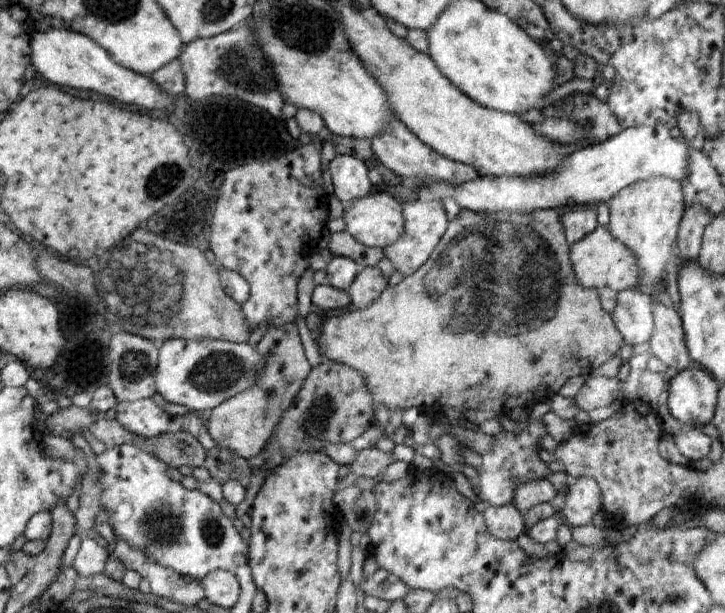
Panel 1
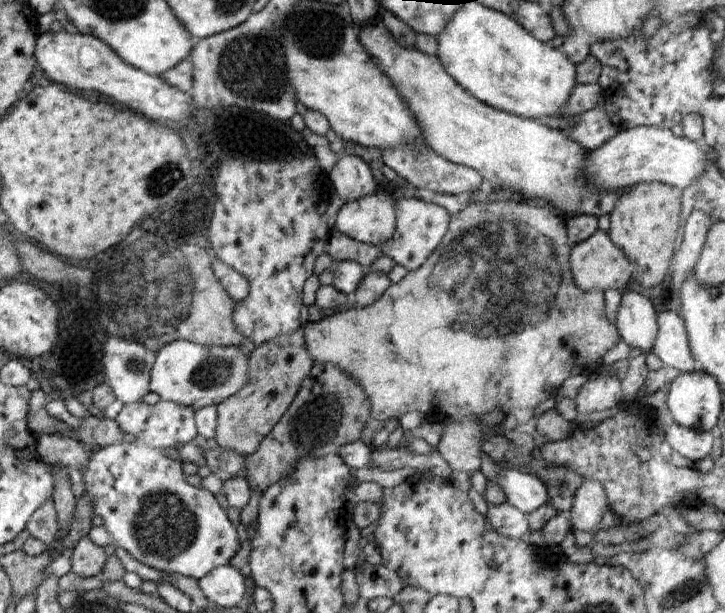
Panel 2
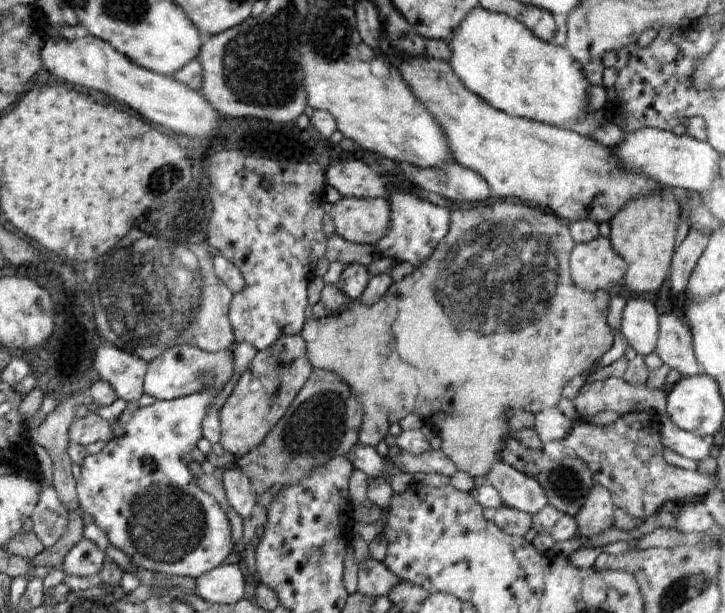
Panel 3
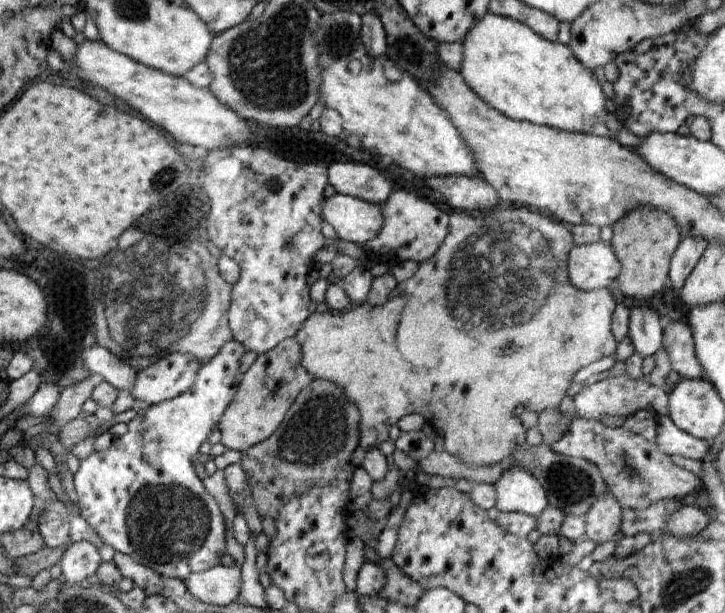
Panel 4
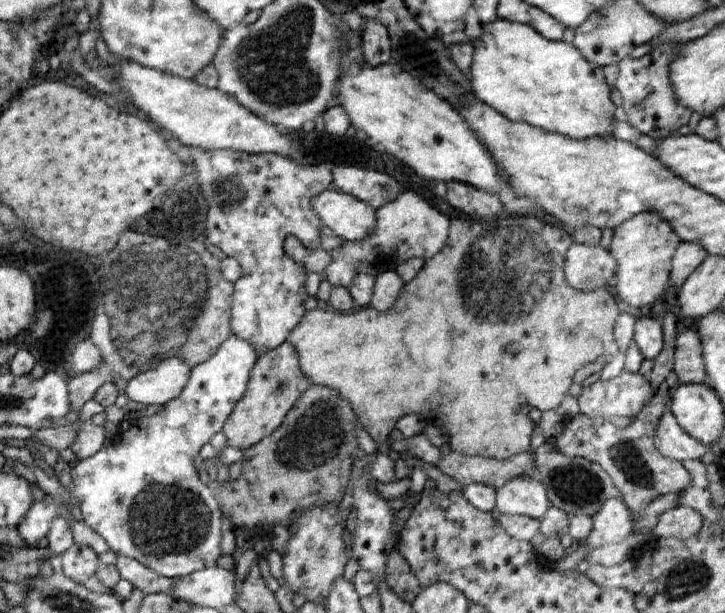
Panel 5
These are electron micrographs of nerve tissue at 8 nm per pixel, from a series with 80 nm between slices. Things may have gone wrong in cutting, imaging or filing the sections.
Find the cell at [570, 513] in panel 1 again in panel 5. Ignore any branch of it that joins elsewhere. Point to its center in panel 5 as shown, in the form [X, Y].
[612, 523]

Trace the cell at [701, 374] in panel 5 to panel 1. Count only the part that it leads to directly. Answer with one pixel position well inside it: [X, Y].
[668, 343]

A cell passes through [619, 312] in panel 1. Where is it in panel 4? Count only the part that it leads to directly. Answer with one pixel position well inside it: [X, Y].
[645, 329]

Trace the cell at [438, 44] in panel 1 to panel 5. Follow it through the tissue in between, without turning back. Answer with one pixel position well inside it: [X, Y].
[528, 79]

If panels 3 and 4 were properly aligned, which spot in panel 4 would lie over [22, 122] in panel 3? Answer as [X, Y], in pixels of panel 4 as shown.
[22, 122]

